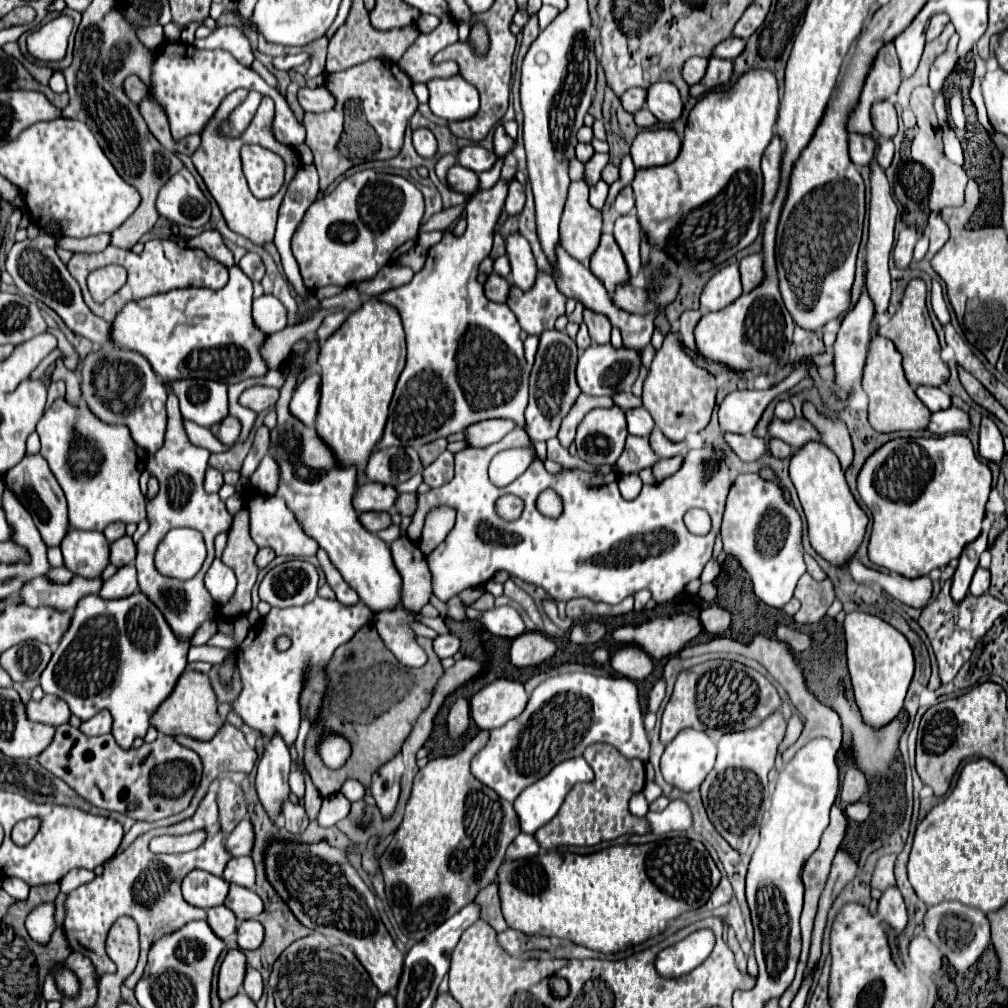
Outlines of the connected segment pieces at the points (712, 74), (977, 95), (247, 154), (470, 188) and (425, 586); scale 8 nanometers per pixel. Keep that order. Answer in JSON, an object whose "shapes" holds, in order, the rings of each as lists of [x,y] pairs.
{"shapes":[[[[712,58],[704,78],[698,84],[690,86],[690,96],[699,98],[716,86],[728,84],[732,78],[732,72],[734,72],[734,62],[722,60],[722,58]]],[[[974,78],[973,80],[972,87],[970,89],[970,97],[976,108],[979,123],[986,131],[991,132],[993,128],[987,115],[986,106],[981,92],[981,80],[979,78]]],[[[260,146],[242,148],[242,169],[256,198],[270,198],[284,184],[282,158]]],[[[460,164],[452,166],[448,172],[448,184],[452,190],[462,192],[462,194],[474,194],[480,190],[480,180],[476,172],[470,172],[466,168],[462,168]]],[[[398,538],[390,544],[394,564],[404,580],[402,604],[412,612],[420,612],[432,598],[432,572],[428,568],[428,556],[412,540]]]]}

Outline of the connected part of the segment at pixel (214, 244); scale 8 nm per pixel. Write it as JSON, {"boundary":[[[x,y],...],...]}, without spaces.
{"boundary":[[[206,230],[206,232],[190,238],[190,240],[188,240],[188,246],[194,246],[194,248],[204,250],[210,258],[214,258],[214,260],[218,260],[218,262],[224,262],[228,268],[234,266],[232,252],[224,246],[222,236],[220,236],[216,230]]]}

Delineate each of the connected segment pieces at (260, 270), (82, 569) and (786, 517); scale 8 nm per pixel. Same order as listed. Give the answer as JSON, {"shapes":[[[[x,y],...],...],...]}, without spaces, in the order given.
{"shapes":[[[[252,252],[244,254],[244,258],[238,262],[238,266],[242,268],[242,272],[244,272],[252,282],[262,280],[262,276],[264,276],[264,264],[262,264],[262,260],[260,260],[258,254],[252,254]]],[[[70,530],[60,544],[64,566],[82,578],[100,578],[110,564],[110,544],[102,532]]],[[[740,474],[734,480],[722,522],[724,554],[730,554],[740,562],[752,578],[754,594],[768,606],[784,606],[792,598],[800,576],[806,572],[802,532],[802,518],[784,498],[780,486],[760,478],[758,474]]]]}

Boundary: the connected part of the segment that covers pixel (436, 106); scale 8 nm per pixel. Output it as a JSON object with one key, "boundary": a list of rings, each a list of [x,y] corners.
{"boundary":[[[460,74],[446,80],[430,80],[426,86],[430,90],[430,110],[438,118],[458,122],[476,116],[480,106],[478,90]]]}

